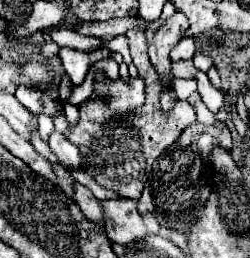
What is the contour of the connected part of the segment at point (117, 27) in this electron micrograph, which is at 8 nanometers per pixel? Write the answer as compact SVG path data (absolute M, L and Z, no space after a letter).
M135 16L135 18L113 18L109 22L99 22L99 26L101 26L99 36L103 36L105 40L111 40L117 34L125 34L131 26L147 28L147 22L143 22L141 16Z

